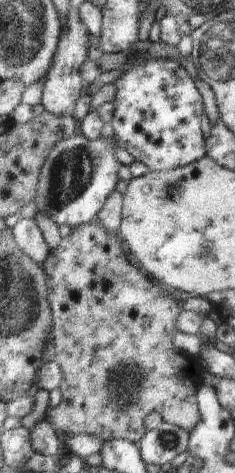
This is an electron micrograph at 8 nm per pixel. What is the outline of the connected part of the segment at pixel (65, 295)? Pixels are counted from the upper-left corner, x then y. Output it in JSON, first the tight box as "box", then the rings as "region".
{"box":[44,219,204,444],"region":[[[96,219],[88,221],[88,224],[80,225],[78,229],[73,229],[72,235],[65,237],[62,243],[56,249],[53,249],[51,256],[44,265],[48,272],[48,281],[51,288],[48,297],[51,300],[52,311],[55,316],[55,328],[52,333],[52,342],[55,345],[56,353],[54,359],[62,366],[64,375],[66,375],[64,385],[61,388],[64,401],[50,414],[54,429],[62,439],[68,433],[86,433],[101,437],[105,442],[112,441],[113,438],[128,438],[138,444],[139,441],[144,439],[144,436],[147,436],[153,430],[148,429],[148,417],[152,417],[154,411],[158,411],[163,416],[164,421],[179,425],[191,432],[203,420],[203,413],[199,404],[199,385],[202,383],[204,363],[201,358],[176,347],[176,343],[174,343],[174,337],[179,331],[177,321],[180,313],[184,311],[184,307],[182,307],[180,300],[174,299],[170,293],[166,292],[166,289],[162,288],[160,283],[155,285],[154,281],[140,269],[140,266],[134,265],[126,254],[128,253],[125,253],[124,247],[122,247],[122,238],[106,229]]]}

